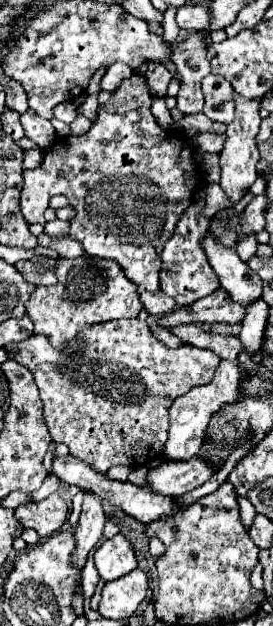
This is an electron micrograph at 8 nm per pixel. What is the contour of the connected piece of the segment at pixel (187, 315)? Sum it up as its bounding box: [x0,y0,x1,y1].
[160,289,246,327]

